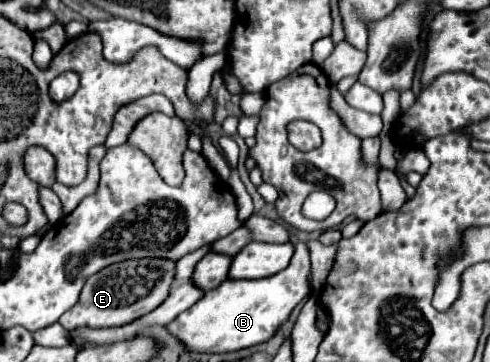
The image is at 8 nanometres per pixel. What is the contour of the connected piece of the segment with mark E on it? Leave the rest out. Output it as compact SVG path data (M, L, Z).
M134 259L114 263L88 277L78 303L60 317L60 325L68 331L76 327L118 327L156 309L166 297L174 277L174 261L168 259Z

